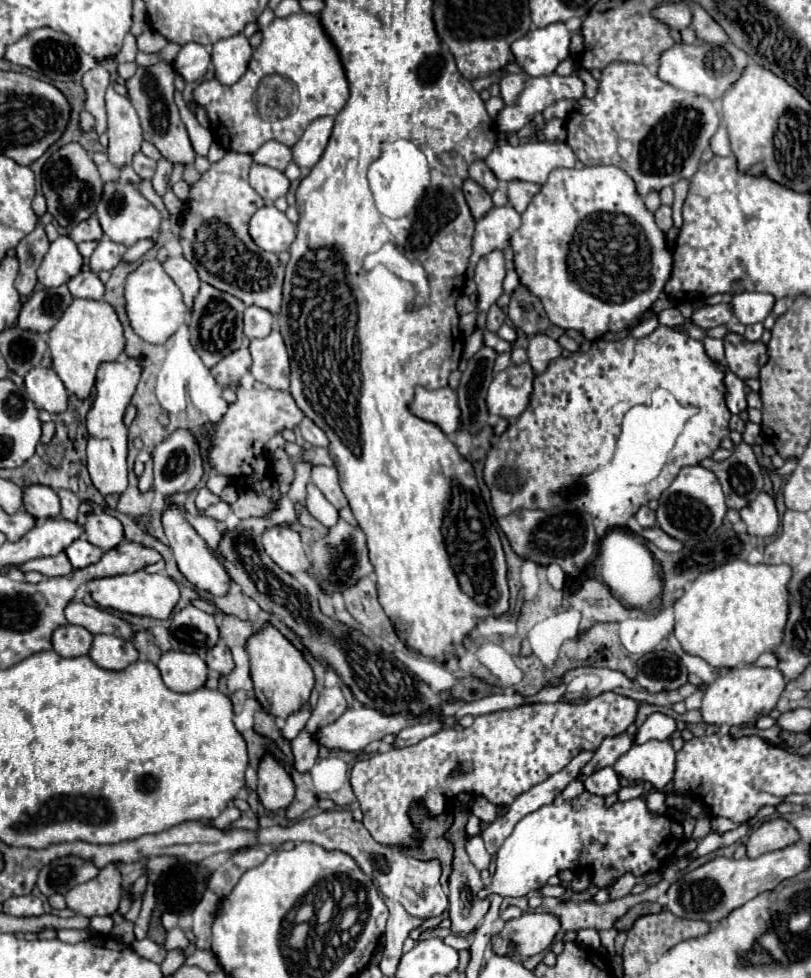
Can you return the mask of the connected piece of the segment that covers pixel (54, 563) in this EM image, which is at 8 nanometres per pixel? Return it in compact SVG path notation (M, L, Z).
M61 552L59 556L51 556L51 558L35 558L31 562L25 562L21 566L23 572L39 572L47 578L55 578L55 576L67 576L73 572L73 566L69 562L69 558L65 556L65 552Z

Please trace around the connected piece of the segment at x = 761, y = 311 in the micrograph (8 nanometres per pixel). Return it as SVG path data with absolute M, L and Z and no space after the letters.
M741 292L741 294L733 294L729 300L729 308L733 316L745 326L763 322L771 312L773 304L775 304L775 298L763 292Z

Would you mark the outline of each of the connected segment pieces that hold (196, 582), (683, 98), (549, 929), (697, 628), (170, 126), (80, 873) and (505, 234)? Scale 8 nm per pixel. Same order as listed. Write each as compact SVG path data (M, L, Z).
M167 508L163 514L163 528L171 542L173 556L177 560L177 566L181 574L199 590L207 590L213 596L225 596L229 592L229 576L225 568L219 564L219 560L209 552L207 544L197 536L197 532L191 528L191 524L185 520L185 514L179 508Z
M611 62L601 72L597 96L593 100L581 98L579 102L581 108L567 118L567 144L585 166L621 166L633 178L639 196L647 196L653 190L659 192L665 186L673 186L681 178L691 178L697 172L703 150L709 146L709 138L719 126L719 118L711 100L691 96L661 82L643 64Z
M527 912L515 920L507 920L505 926L493 934L493 954L535 956L551 946L557 932L559 922L555 916L543 912Z
M731 560L715 570L701 572L695 582L687 582L683 598L675 602L675 638L687 654L703 658L715 668L751 666L763 652L773 652L775 644L783 640L783 628L789 612L787 584L791 580L787 564L747 564L745 560Z
M159 62L153 68L139 68L137 74L133 78L129 78L129 82L125 82L125 84L129 88L133 108L137 110L137 114L141 118L143 138L147 142L153 142L165 160L171 160L171 164L183 164L187 168L187 166L195 164L195 150L187 136L185 124L181 122L177 104L173 100L173 92L175 92L173 78L175 78L173 68L167 62Z
M65 856L49 862L41 868L37 878L37 888L41 894L65 894L67 890L93 880L99 874L99 868L91 860L83 860L79 856Z
M511 204L491 208L477 222L475 238L473 238L473 254L471 254L469 268L467 268L467 278L473 278L475 264L479 262L481 256L491 254L493 250L503 252L505 248L509 248L511 232L515 232L515 228L519 228L519 224L521 224L521 214L517 214L515 208L511 208Z

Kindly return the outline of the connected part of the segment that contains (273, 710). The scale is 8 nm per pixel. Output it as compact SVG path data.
M267 624L261 632L253 634L247 640L247 654L251 662L251 680L253 680L255 696L263 706L263 710L283 720L299 712L305 706L305 700L309 700L315 682L311 666L305 662L301 652L293 648L279 630Z

